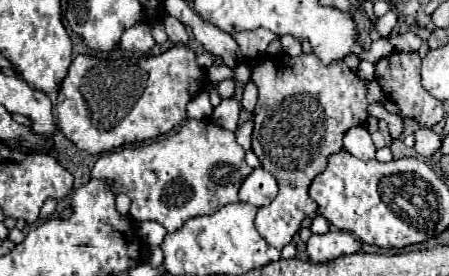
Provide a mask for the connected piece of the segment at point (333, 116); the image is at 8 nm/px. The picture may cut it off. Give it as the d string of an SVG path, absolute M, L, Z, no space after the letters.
M313 53L299 55L299 57L277 55L275 59L273 57L251 59L251 61L247 61L247 65L251 67L251 81L257 83L257 87L259 87L259 101L253 111L253 121L255 121L253 151L261 159L263 169L273 173L273 177L277 179L277 185L279 185L279 193L273 199L273 203L269 207L261 207L257 211L255 227L257 227L259 235L269 245L283 249L293 239L293 235L299 231L301 221L305 217L311 217L311 219L317 217L317 205L309 197L307 191L309 191L309 185L315 179L315 175L319 175L327 167L327 157L341 151L343 133L351 127L365 125L365 121L369 117L367 107L371 103L383 103L385 97L379 97L383 91L377 83L365 83L363 79L353 75L351 69L343 61L323 67L323 63Z

